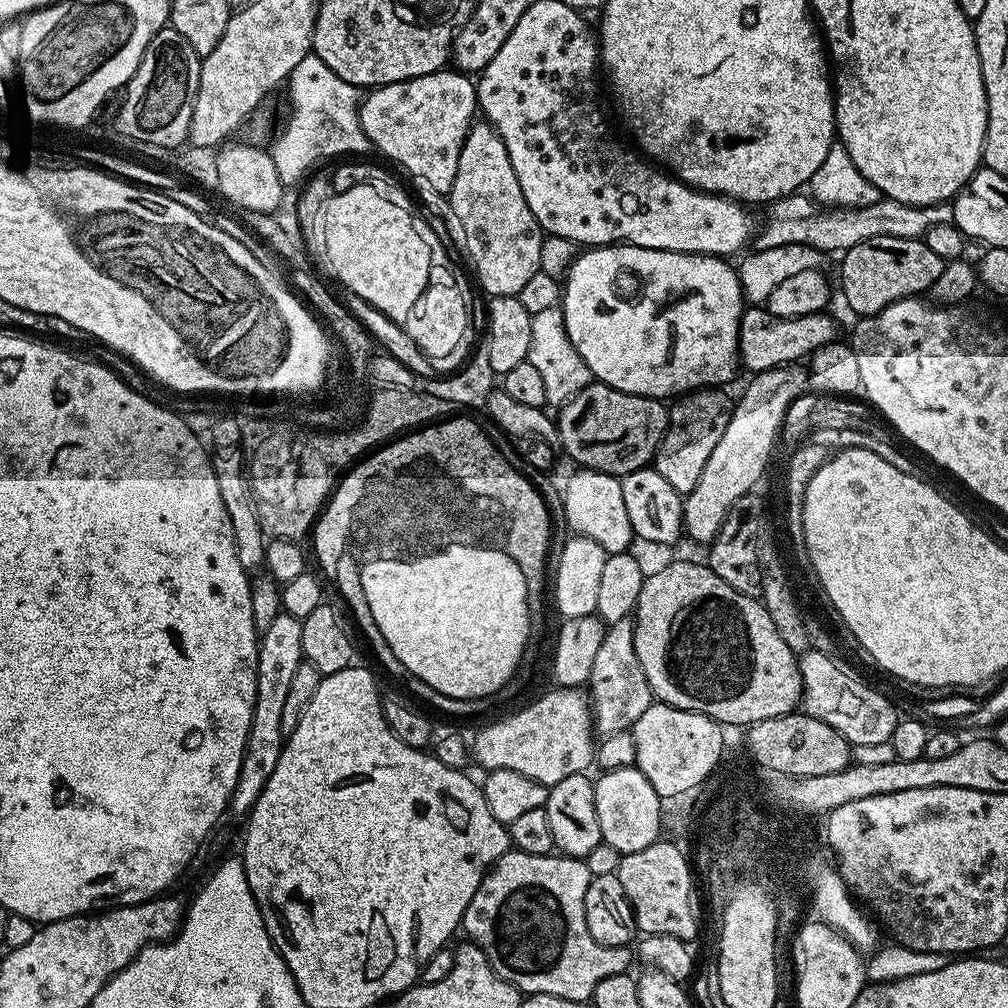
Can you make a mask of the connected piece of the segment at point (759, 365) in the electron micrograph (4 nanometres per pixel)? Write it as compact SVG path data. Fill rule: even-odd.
M748 306L740 319L738 360L752 374L770 371L771 368L792 366L811 356L814 350L818 350L818 346L826 346L837 339L837 336L835 322L824 312L806 314L802 318L778 318L770 314L767 307Z

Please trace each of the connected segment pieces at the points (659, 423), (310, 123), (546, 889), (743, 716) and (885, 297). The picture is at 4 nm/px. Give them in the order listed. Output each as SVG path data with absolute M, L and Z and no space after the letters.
M591 382L561 405L559 412L556 416L559 445L576 462L574 464L619 478L647 467L655 459L660 440L668 429L668 408L659 397L626 394L599 382Z
M315 54L302 58L288 77L287 88L288 117L284 120L284 129L270 144L274 170L278 170L278 178L285 186L299 185L313 171L312 164L323 156L344 158L347 152L369 151L368 139L360 125L361 89L338 78L322 58Z
M510 850L502 858L498 858L496 863L484 873L484 881L478 886L478 890L474 894L474 898L470 898L470 902L464 911L464 919L462 921L462 932L465 932L467 939L473 944L477 944L482 950L482 954L486 954L486 958L490 962L490 966L495 972L501 976L506 982L510 982L519 988L524 994L550 994L558 998L566 998L567 1000L583 1000L591 1001L594 994L594 986L598 986L598 982L602 982L602 978L610 978L610 974L622 974L631 969L634 952L631 947L622 948L604 948L598 942L594 942L594 938L590 934L590 930L586 926L586 910L584 903L586 902L586 890L590 886L593 874L589 870L587 863L583 859L575 856L566 856L563 854L553 854L550 856L539 856L538 854L526 854Z
M673 559L665 568L660 568L657 572L649 571L644 577L642 594L638 594L632 633L634 634L634 654L638 654L642 674L646 674L646 682L650 682L653 697L661 704L668 704L678 710L701 712L702 715L708 715L710 719L716 720L723 726L729 726L729 724L751 726L770 718L787 716L788 713L797 711L798 705L801 703L804 687L800 677L797 653L792 651L792 647L782 638L782 634L778 634L768 609L757 597L739 593L738 590L727 585L714 570L709 568L708 564L694 565L691 562Z
M885 236L882 238L870 238L866 242L858 242L858 246L849 248L843 253L842 259L844 259L844 261L840 264L840 288L838 284L838 292L839 295L840 292L844 295L844 300L848 303L849 310L857 312L855 315L860 318L878 314L886 306L890 306L899 300L911 300L919 297L921 294L927 293L934 286L934 282L938 282L938 274L942 274L946 263L942 258L938 258L938 254L934 254L934 250L930 250L930 246L924 244L923 239L911 240L910 238L886 238Z

